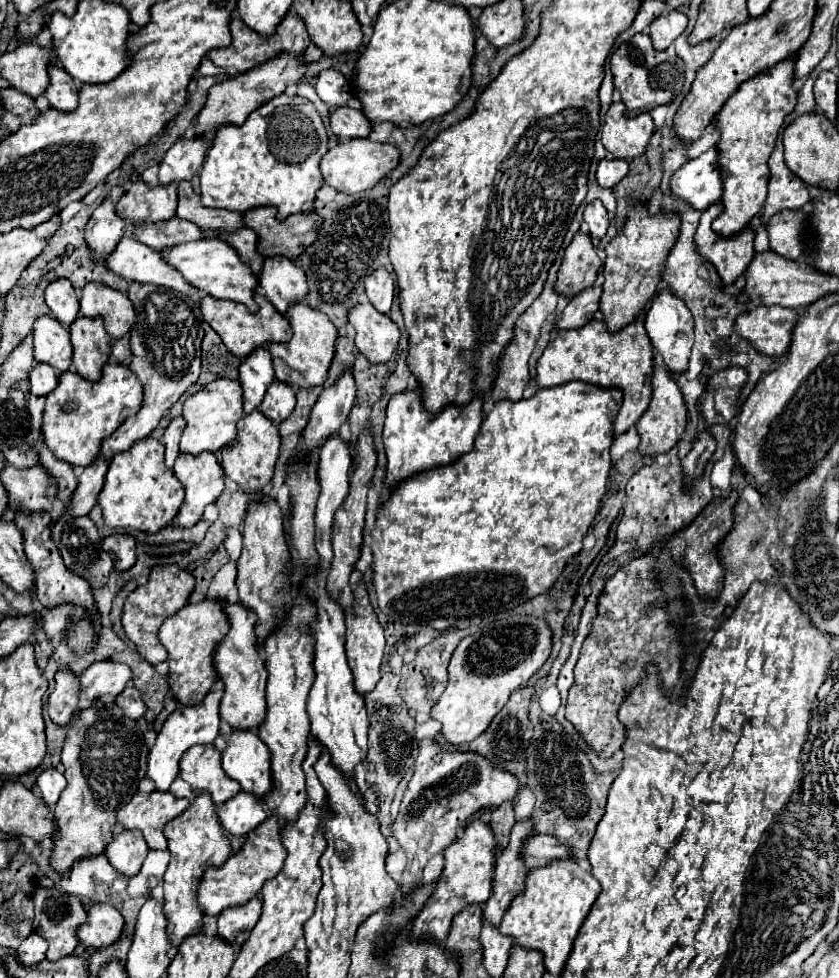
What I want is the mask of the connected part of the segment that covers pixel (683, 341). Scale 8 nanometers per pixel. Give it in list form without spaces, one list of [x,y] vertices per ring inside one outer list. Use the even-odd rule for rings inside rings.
[[[669,288],[659,290],[657,296],[651,300],[649,310],[645,312],[645,330],[647,336],[651,338],[651,344],[661,354],[659,358],[663,360],[663,364],[673,374],[681,374],[687,368],[693,346],[693,316],[685,306],[685,302],[679,296],[675,296]]]

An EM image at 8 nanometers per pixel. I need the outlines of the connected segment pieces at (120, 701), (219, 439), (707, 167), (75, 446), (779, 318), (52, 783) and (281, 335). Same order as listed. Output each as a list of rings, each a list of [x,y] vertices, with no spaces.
[[[127,686],[123,690],[123,694],[119,694],[115,698],[115,704],[123,710],[123,714],[127,718],[135,718],[137,720],[137,718],[141,718],[145,714],[145,704],[143,704],[143,700],[139,696],[139,690],[135,686]]]
[[[213,380],[193,396],[189,396],[183,404],[183,418],[187,422],[185,432],[181,436],[181,452],[199,456],[203,452],[217,452],[223,446],[231,444],[237,436],[237,422],[243,416],[243,396],[237,380]]]
[[[709,148],[699,158],[689,160],[671,176],[671,196],[687,202],[693,210],[703,212],[707,206],[717,204],[723,186],[717,168],[717,150]]]
[[[107,362],[101,374],[101,380],[89,382],[75,372],[63,372],[59,376],[47,364],[35,364],[29,374],[31,394],[47,396],[55,386],[55,390],[47,396],[45,416],[43,416],[43,440],[45,446],[59,458],[69,462],[71,466],[89,466],[99,450],[103,438],[111,436],[127,418],[139,410],[139,402],[143,402],[143,388],[139,386],[139,378],[125,364]]]
[[[759,306],[737,316],[733,332],[753,344],[757,352],[775,358],[785,354],[797,314],[799,312],[791,308]]]
[[[49,768],[49,770],[45,770],[45,772],[41,772],[41,774],[37,776],[35,786],[39,788],[41,798],[43,798],[49,806],[53,806],[53,804],[59,800],[59,794],[61,794],[61,790],[67,786],[67,782],[65,782],[65,776],[63,776],[57,768]]]
[[[255,294],[255,302],[259,306],[259,310],[255,314],[251,314],[247,310],[247,306],[239,304],[239,302],[229,302],[229,300],[213,300],[211,296],[205,296],[199,300],[201,304],[201,314],[205,318],[205,322],[221,336],[223,344],[229,348],[229,352],[233,352],[239,358],[245,358],[247,354],[251,354],[255,348],[267,344],[267,342],[287,342],[291,340],[291,326],[287,322],[287,318],[283,314],[279,314],[271,302],[267,302],[263,296]]]

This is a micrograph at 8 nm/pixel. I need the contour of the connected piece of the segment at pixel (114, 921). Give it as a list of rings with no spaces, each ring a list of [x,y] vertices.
[[[89,904],[87,922],[79,926],[77,938],[81,944],[91,948],[103,948],[115,942],[123,930],[123,916],[109,904]]]

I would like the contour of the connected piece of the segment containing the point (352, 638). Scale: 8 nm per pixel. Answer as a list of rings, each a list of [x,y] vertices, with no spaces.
[[[361,582],[355,584],[355,604],[353,608],[349,608],[345,612],[345,626],[347,626],[347,642],[345,642],[345,650],[347,650],[347,658],[349,658],[349,668],[355,676],[355,690],[365,696],[367,692],[375,690],[377,682],[379,682],[379,666],[383,660],[383,648],[385,648],[385,638],[383,638],[383,628],[377,622],[377,614],[373,610],[373,606],[369,604],[367,598],[367,590]]]

